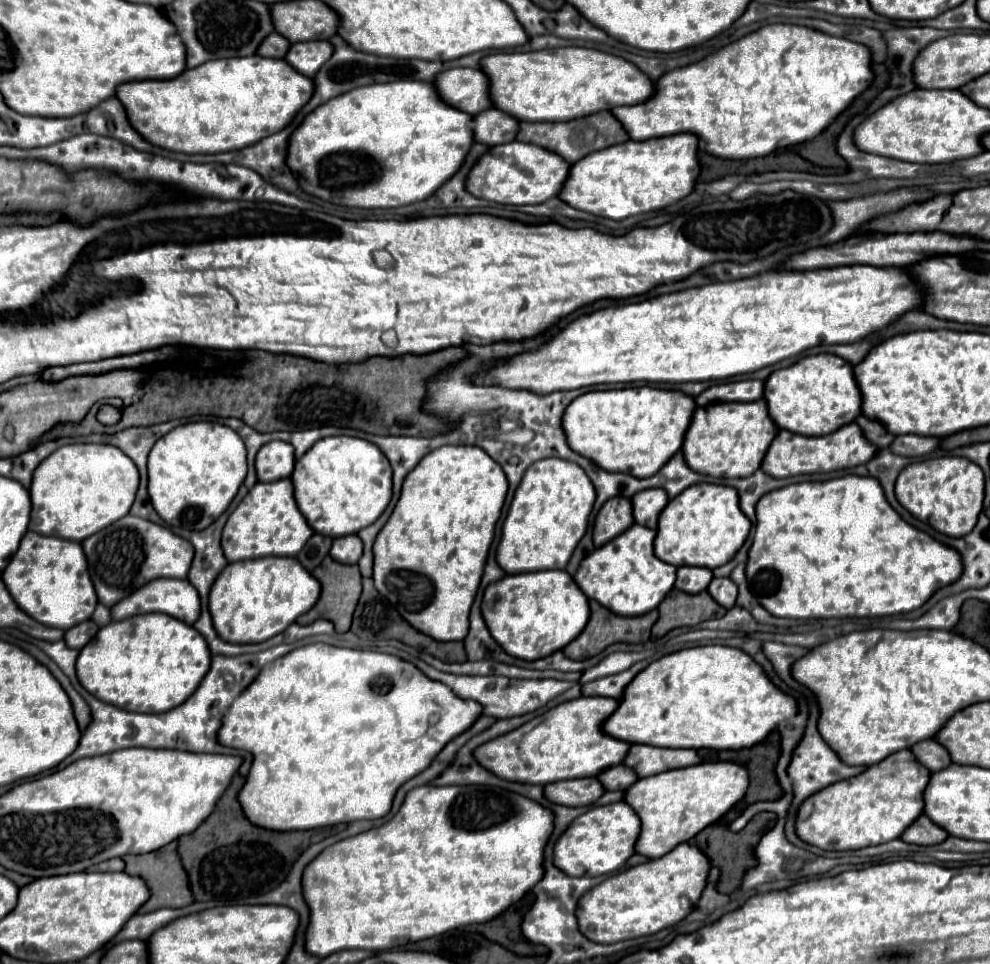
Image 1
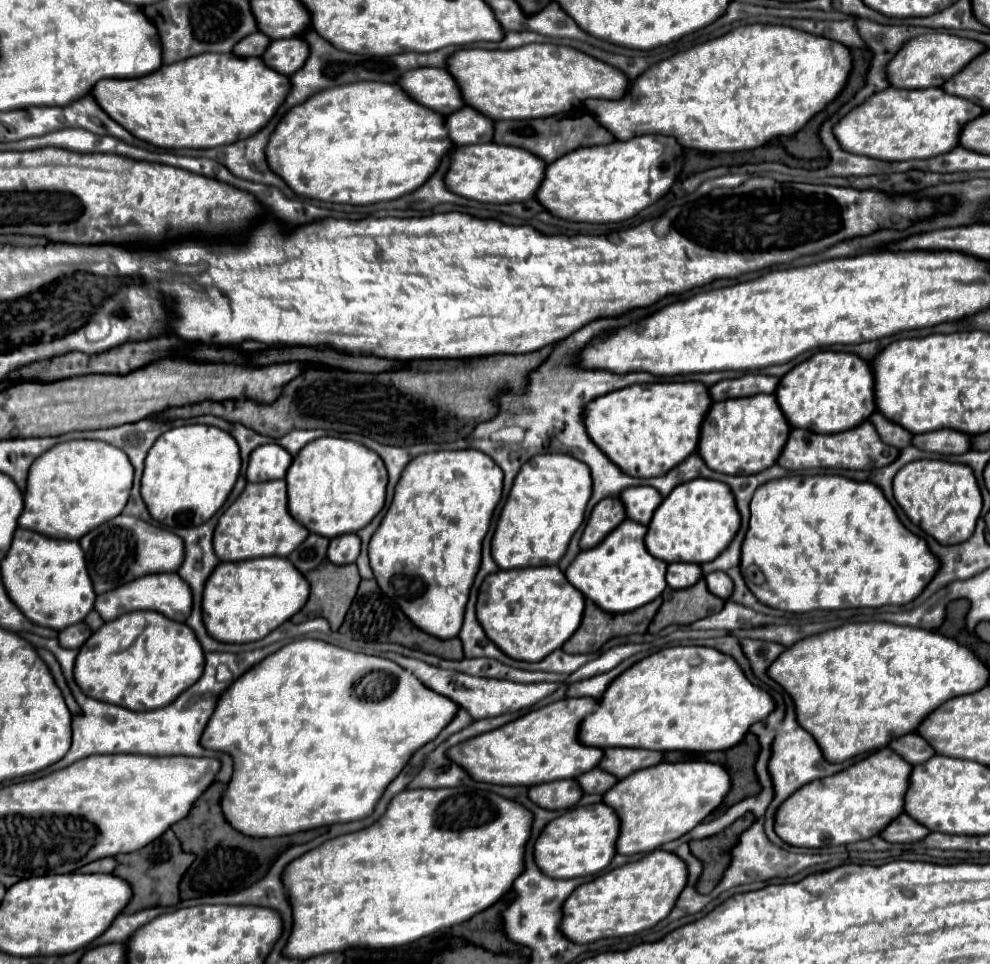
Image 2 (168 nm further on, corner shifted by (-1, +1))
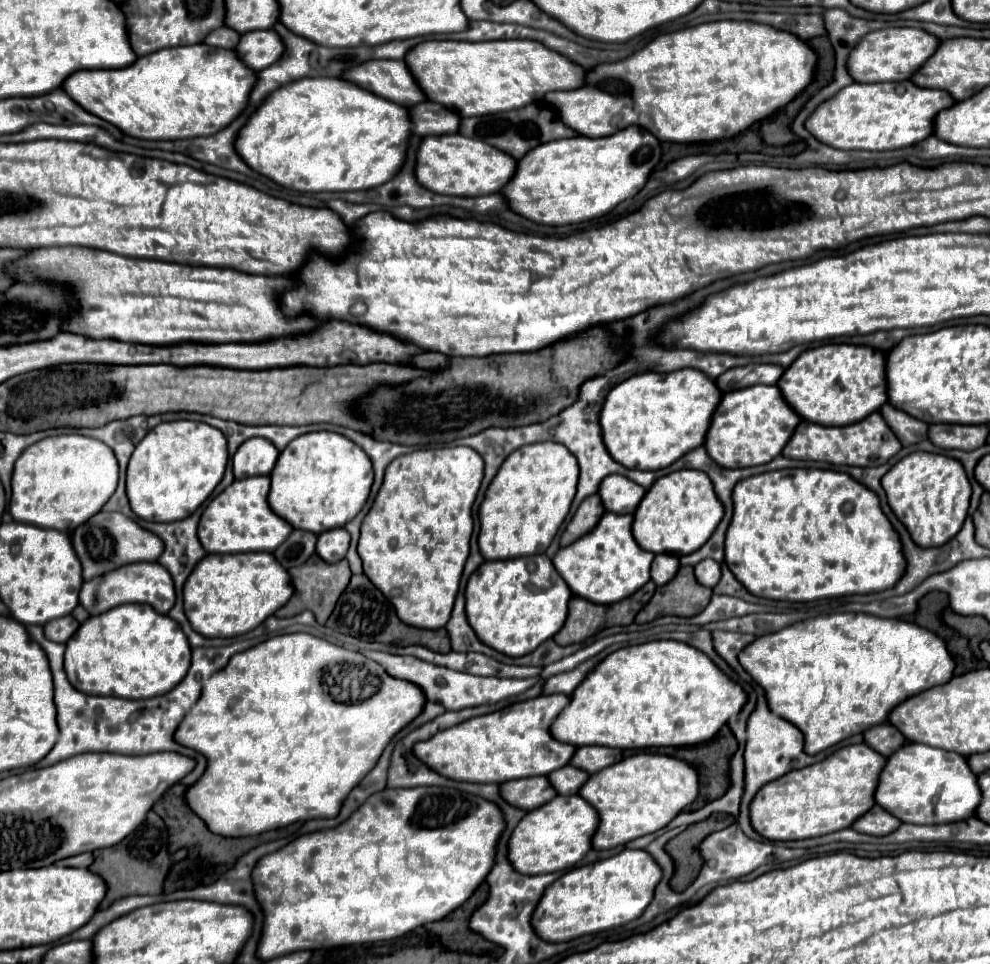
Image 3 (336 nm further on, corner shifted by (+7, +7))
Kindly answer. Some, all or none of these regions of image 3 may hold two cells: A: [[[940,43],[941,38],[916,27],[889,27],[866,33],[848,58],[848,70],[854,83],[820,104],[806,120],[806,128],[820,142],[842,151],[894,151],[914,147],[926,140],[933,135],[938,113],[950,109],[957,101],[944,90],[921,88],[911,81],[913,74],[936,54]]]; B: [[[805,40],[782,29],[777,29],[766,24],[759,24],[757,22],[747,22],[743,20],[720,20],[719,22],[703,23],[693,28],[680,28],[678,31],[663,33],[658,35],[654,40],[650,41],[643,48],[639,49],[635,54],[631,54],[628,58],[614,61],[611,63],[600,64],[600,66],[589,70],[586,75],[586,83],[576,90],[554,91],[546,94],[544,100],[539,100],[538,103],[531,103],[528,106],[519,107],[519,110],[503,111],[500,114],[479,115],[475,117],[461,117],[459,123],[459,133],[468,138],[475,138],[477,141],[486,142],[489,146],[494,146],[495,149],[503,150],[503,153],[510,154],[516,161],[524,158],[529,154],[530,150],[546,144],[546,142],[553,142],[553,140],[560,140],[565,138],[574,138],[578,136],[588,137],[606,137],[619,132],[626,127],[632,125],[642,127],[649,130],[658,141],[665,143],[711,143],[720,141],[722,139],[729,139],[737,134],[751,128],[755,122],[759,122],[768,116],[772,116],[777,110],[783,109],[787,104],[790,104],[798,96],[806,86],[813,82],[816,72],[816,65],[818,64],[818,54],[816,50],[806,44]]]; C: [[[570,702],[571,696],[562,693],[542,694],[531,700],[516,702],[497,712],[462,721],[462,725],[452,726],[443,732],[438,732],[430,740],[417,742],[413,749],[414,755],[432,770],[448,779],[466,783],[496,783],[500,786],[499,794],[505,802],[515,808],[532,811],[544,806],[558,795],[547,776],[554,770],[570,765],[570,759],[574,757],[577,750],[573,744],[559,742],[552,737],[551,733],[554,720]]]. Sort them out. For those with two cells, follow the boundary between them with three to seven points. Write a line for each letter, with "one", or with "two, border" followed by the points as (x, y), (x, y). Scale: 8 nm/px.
A: two, border (910, 80), (856, 81), (854, 83)
B: two, border (544, 100), (556, 110), (568, 125), (580, 134)
C: two, border (546, 776), (539, 774), (514, 778), (504, 781), (499, 785)

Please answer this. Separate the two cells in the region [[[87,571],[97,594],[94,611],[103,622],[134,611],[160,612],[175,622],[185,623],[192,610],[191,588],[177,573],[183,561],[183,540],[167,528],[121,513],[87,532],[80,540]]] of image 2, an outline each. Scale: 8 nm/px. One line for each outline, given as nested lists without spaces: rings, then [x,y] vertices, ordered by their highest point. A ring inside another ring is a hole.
[[[123,513],[90,530],[77,541],[85,554],[87,571],[97,595],[137,580],[139,576],[177,572],[183,561],[183,540],[177,534]]]
[[[159,572],[139,576],[137,580],[128,581],[109,592],[97,595],[93,610],[98,612],[105,623],[119,618],[122,614],[139,610],[160,612],[170,620],[185,623],[191,614],[192,601],[191,588],[183,583],[177,572]]]

